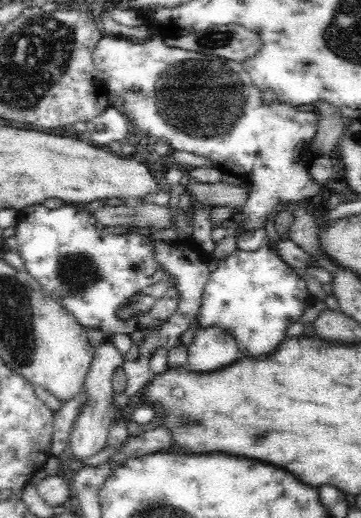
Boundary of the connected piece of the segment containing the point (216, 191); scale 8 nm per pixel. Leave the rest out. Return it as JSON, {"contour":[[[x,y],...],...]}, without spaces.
{"contour":[[[191,181],[189,183],[189,195],[197,199],[202,205],[212,207],[230,207],[237,211],[247,201],[249,194],[246,194],[241,187],[235,187],[226,182],[216,185],[201,185]]]}

